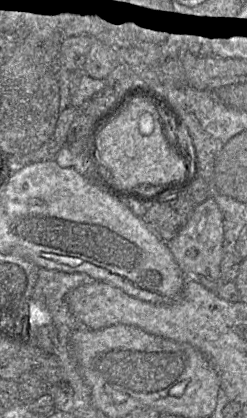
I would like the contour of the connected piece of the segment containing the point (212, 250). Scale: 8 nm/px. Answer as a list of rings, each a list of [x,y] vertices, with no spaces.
[[[212,197],[195,206],[185,226],[167,244],[186,275],[201,275],[212,281],[222,281],[220,264],[228,247],[224,237],[223,214]]]

